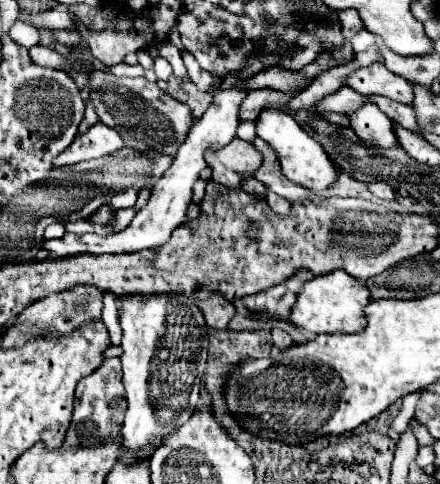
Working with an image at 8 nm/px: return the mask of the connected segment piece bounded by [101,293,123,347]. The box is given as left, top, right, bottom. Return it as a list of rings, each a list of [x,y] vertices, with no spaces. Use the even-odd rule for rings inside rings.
[[[105,293],[103,303],[105,303],[105,307],[103,307],[101,321],[107,325],[107,331],[109,331],[109,337],[111,337],[111,345],[113,345],[113,347],[119,347],[119,345],[121,345],[121,339],[123,339],[123,333],[121,333],[121,329],[119,329],[115,295],[113,295],[113,293]]]

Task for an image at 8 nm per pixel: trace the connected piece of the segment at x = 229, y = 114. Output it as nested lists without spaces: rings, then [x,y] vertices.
[[[231,89],[231,91],[217,93],[213,97],[211,107],[205,111],[203,117],[199,117],[195,121],[195,125],[191,127],[191,133],[187,135],[187,141],[179,147],[179,153],[173,157],[171,167],[155,183],[149,203],[133,217],[133,221],[127,229],[123,229],[115,235],[107,235],[107,237],[101,237],[97,233],[85,233],[85,235],[65,233],[65,237],[61,237],[61,239],[43,241],[41,249],[45,249],[49,253],[49,257],[71,257],[71,255],[81,255],[81,253],[95,253],[95,255],[99,255],[99,253],[133,253],[133,251],[157,249],[157,247],[165,245],[171,237],[171,231],[175,227],[179,227],[183,221],[187,221],[185,213],[187,213],[187,207],[191,205],[191,197],[193,197],[191,187],[199,179],[201,169],[207,167],[205,151],[207,149],[219,151],[235,137],[235,129],[239,125],[237,111],[239,111],[239,105],[245,99],[245,95],[247,95],[245,91]]]

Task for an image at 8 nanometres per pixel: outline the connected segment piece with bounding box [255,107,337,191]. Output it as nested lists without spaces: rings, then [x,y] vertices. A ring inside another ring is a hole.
[[[277,107],[263,109],[263,113],[255,121],[255,129],[257,129],[257,137],[261,137],[277,153],[281,169],[289,181],[303,185],[311,191],[321,191],[333,185],[337,175],[335,165],[329,161],[323,147],[287,111]]]

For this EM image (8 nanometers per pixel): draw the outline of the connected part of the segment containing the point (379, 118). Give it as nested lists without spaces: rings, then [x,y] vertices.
[[[373,103],[363,105],[359,111],[349,115],[351,129],[357,133],[357,137],[369,145],[369,147],[399,147],[391,119]]]

